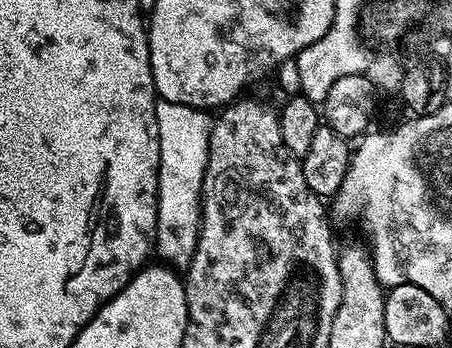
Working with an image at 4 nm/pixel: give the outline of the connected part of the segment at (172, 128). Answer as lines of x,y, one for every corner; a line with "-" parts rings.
177,102
156,103
157,130
161,142
159,159
159,197
154,251
164,265
186,270
191,264
199,241
199,210
203,194
205,166
209,158
212,117
202,108
181,106

